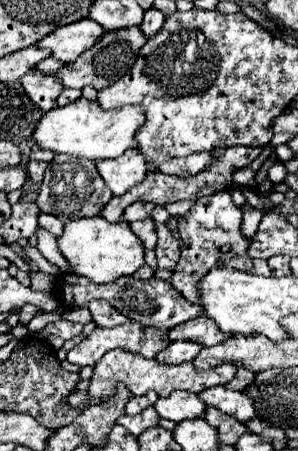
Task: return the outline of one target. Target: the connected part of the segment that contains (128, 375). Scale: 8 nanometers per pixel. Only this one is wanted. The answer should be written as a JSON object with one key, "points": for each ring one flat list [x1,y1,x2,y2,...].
{"points":[[111,350,107,352,95,366,93,366,93,376,91,376,91,384,87,388,87,394,91,400,103,400,107,396,113,396,115,392,115,384,123,382,131,394,141,396,149,390,155,390,159,396,169,396,173,390,189,390,199,394,205,388,211,386,219,386,219,384,227,384,231,378,235,376,235,366,233,364,221,364,217,368,211,370,195,370,191,362,185,364,159,364,157,360,149,360,131,352,123,352,123,350]]}

